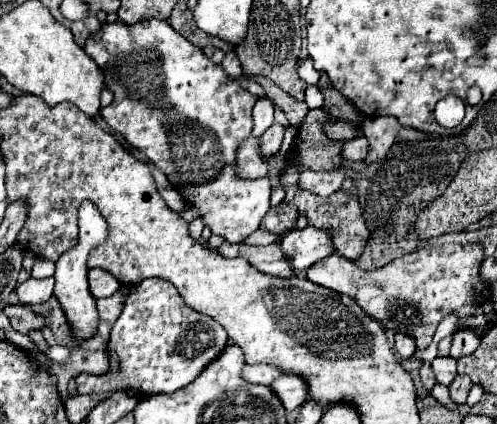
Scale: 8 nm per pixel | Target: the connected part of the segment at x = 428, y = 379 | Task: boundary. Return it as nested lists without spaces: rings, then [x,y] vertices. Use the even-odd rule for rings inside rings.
[[[422,364],[422,368],[420,368],[420,380],[422,380],[422,384],[424,384],[424,388],[428,392],[434,388],[436,378],[434,378],[434,372],[432,372],[432,366],[430,364]]]

